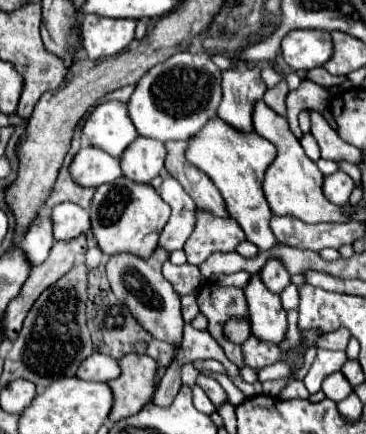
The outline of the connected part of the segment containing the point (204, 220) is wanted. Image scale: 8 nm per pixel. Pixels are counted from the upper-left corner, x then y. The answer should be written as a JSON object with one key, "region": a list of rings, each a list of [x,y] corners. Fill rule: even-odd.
{"region":[[[197,210],[197,226],[185,242],[187,262],[203,264],[213,252],[233,252],[245,240],[245,232],[233,218],[217,218],[205,210]]]}

